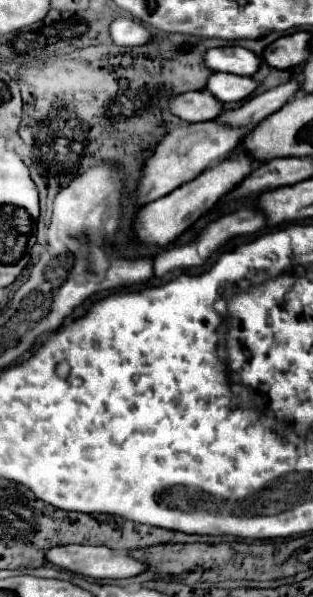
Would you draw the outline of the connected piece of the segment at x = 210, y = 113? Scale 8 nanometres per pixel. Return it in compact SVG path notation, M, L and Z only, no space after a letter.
M203 91L181 93L169 99L169 111L187 123L211 121L215 119L215 115L219 115L221 107L223 105L213 95Z

